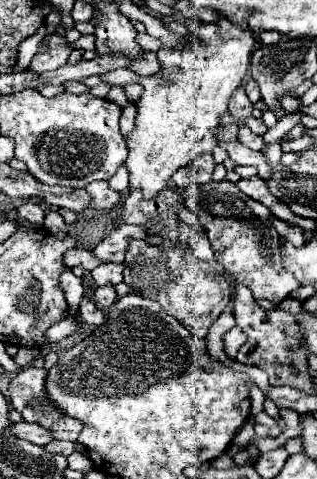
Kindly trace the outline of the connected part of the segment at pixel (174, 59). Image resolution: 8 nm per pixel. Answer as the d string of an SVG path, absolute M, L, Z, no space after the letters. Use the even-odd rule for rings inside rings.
M219 18L215 24L199 24L197 38L207 44L201 52L159 50L157 58L163 70L155 76L141 77L128 68L119 68L99 76L110 85L124 87L138 82L145 86L137 104L139 114L135 128L125 138L129 148L125 162L129 170L129 190L141 190L145 200L155 198L169 184L169 178L181 166L197 158L197 154L217 146L213 128L219 126L219 118L227 112L231 94L241 86L247 74L249 58L255 46L253 32L229 22L227 18ZM173 66L179 66L181 72L171 74L169 68ZM161 76L167 76L171 86L161 86Z

